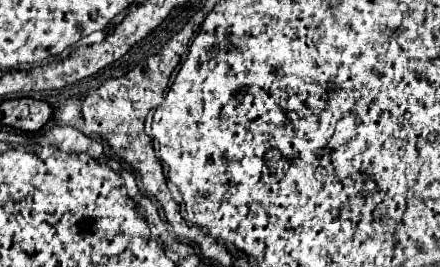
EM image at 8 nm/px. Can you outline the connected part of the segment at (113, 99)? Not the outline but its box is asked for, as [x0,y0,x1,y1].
[82,20,198,242]

